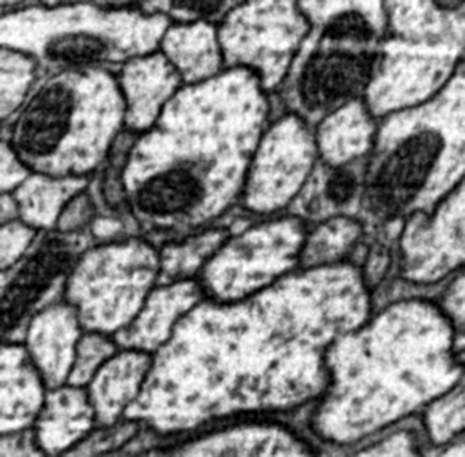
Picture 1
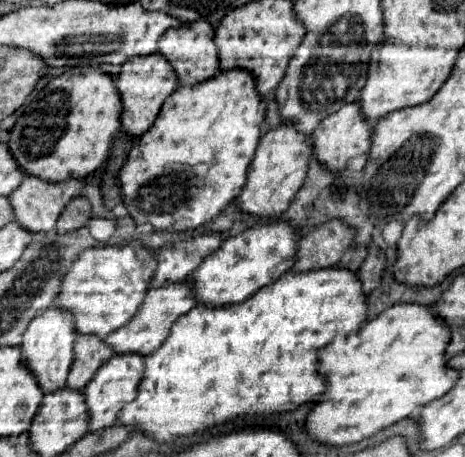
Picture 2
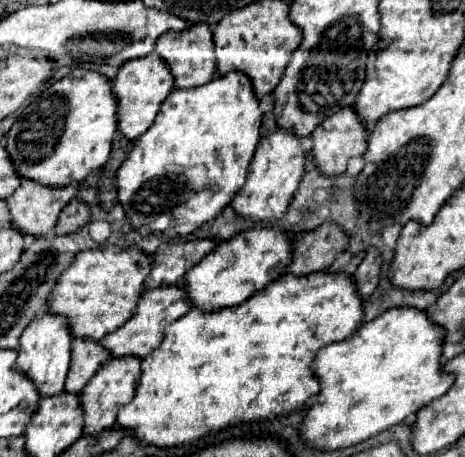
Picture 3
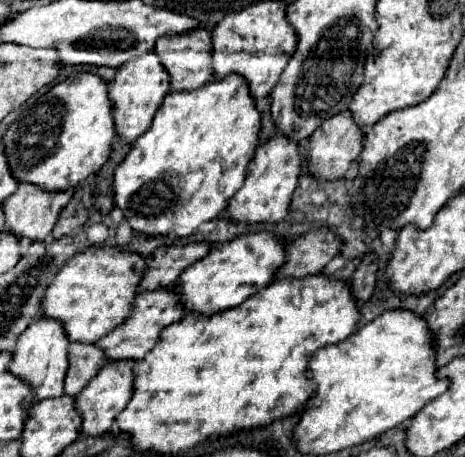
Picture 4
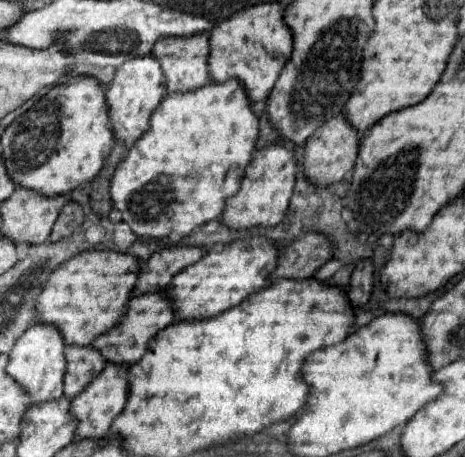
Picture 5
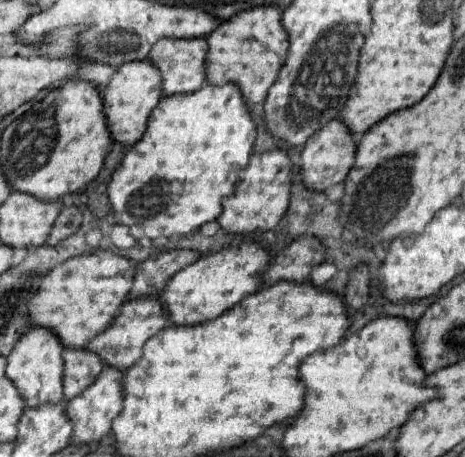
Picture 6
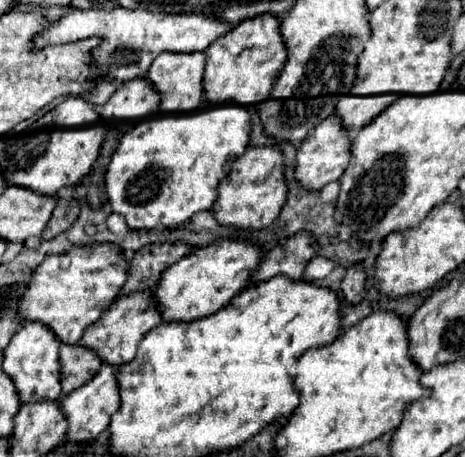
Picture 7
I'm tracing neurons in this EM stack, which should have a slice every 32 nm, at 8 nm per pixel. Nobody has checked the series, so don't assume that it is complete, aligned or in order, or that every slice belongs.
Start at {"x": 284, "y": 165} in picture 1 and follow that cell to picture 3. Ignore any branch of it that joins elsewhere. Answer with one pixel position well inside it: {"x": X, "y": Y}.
{"x": 272, "y": 180}

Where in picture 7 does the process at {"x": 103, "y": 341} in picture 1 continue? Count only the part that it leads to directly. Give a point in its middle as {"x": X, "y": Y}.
{"x": 78, "y": 366}

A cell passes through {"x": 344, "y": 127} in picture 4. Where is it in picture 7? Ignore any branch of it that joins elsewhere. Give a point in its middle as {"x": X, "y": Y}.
{"x": 322, "y": 158}

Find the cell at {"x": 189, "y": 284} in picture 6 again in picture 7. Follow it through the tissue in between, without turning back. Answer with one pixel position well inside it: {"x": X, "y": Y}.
{"x": 199, "y": 286}

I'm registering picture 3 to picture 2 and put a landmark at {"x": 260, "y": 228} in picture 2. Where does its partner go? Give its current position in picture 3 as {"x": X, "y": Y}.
{"x": 260, "y": 228}

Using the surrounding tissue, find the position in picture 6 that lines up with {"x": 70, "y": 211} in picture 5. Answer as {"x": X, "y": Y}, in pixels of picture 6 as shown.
{"x": 70, "y": 211}

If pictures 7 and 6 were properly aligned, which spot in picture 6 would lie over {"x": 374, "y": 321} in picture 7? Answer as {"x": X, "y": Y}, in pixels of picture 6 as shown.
{"x": 375, "y": 328}

